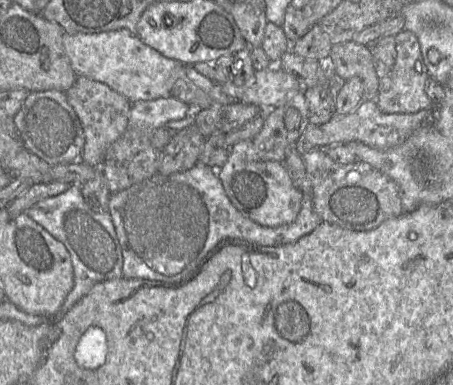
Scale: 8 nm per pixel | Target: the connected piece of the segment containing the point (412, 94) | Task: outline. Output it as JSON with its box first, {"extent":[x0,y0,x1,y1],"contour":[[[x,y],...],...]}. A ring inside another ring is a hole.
{"extent":[376,29,435,114],"contour":[[[402,29],[394,35],[396,59],[389,71],[380,78],[376,102],[384,113],[412,114],[422,110],[432,110],[435,106],[426,91],[429,73],[423,62],[423,56],[416,35]]]}

